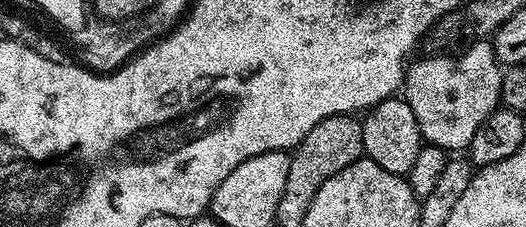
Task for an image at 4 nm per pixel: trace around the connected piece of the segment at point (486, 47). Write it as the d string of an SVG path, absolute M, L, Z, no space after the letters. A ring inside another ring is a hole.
M477 39L468 46L466 53L458 57L425 57L412 62L403 86L403 100L415 111L415 123L419 123L422 138L430 145L437 145L446 151L468 150L475 131L501 105L501 75L503 66L497 60L492 44L485 39Z

